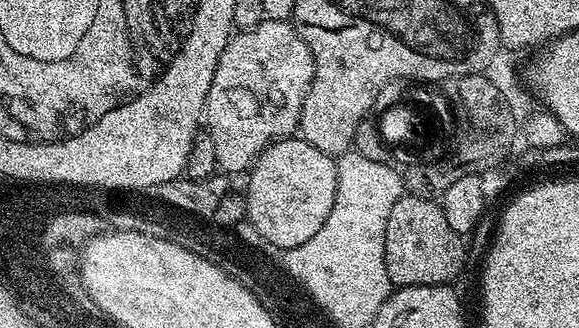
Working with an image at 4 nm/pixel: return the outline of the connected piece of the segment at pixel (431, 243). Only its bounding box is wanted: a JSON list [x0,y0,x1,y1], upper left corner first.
[384,194,466,289]

